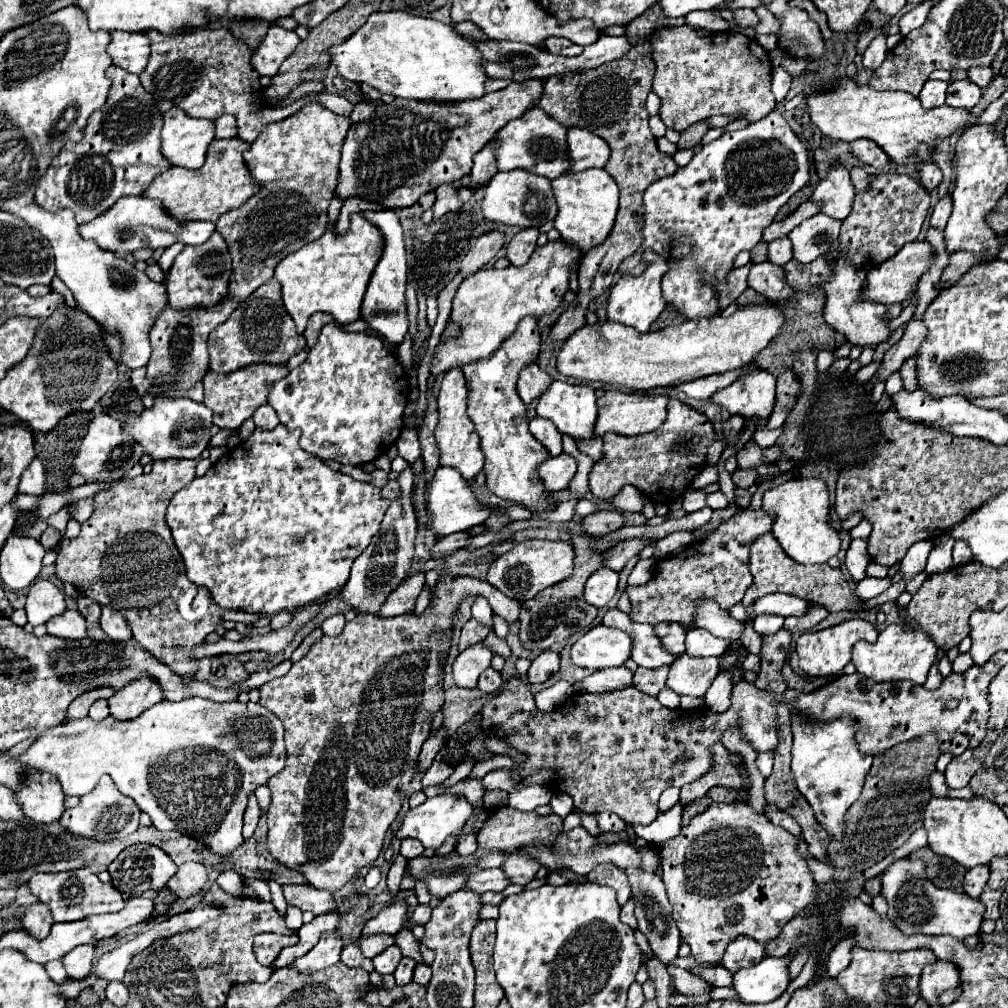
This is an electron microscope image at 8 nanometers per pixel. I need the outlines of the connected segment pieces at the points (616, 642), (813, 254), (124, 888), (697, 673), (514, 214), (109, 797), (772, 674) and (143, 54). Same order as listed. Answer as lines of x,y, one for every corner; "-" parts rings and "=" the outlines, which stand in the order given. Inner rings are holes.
594,626
570,648
570,660
588,670
622,666
630,658
630,636
616,628
=
816,214
802,224
798,224
788,238
794,246
794,258
802,264
816,260
818,256
826,254
840,234
842,220
830,218
826,214
=
136,844
122,850
108,866
112,886
122,894
138,896
146,890
160,890
166,886
178,866
158,846
=
686,654
678,656
676,662
670,666
666,686
676,694
688,696
704,696
710,688
712,680
720,670
718,658
688,658
=
526,170
498,172
484,188
482,214
488,222
514,224
520,228
530,228
530,226
538,228
540,224
544,224
546,220
554,220
556,216
556,200
550,188
550,180
=
102,776
100,782
96,784
96,788
92,792
88,792
86,796
82,796
78,806
66,810
58,822
64,830
68,830
76,836
92,838
96,842
106,842
106,840
130,836
138,828
138,816
140,816
140,808
134,804
134,800
126,798
122,792
118,792
112,778
=
780,630
778,634
762,638
762,662
760,662
760,672
756,686
760,690
772,692
772,694
782,694
786,692
786,684
782,680
782,666
786,664
786,656
790,650
790,632
=
110,32
110,44
106,48
114,66
128,70
132,74
140,74
148,64
150,44
144,34
134,32

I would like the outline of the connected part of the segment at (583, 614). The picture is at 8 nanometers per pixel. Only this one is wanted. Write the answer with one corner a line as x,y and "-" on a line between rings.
570,530
570,534
572,534
572,540
574,540
574,552
576,552
572,576
566,578
564,582
558,582
556,586
550,586
548,590
542,590
540,594
536,594
536,598
522,604
522,610
520,610
520,642
528,650
536,650
536,648
548,650
554,642
564,642
566,638
584,632
596,618
596,608
590,606
588,602
584,602
582,590
584,590
586,578
602,566
602,558
600,558
600,552
594,552
590,548
592,538
582,538
580,534
576,534
572,530

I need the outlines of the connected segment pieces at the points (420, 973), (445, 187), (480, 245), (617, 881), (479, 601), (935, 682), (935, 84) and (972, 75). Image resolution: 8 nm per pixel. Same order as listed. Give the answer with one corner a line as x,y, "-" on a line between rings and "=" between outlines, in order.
418,964
416,966
416,970
414,970
414,982
416,984
420,984
420,986
426,986
428,982
430,982
430,966
426,966
426,964
=
442,184
436,188
436,202
432,206
434,212
434,220
442,218
448,212
454,212
462,206
462,202
456,198
456,188
450,184
=
494,230
494,232
482,234
482,236
478,238
478,242
472,246
472,250
464,256
458,276
468,278
468,276
476,274
480,268
484,268
484,266
496,256
496,252
498,252
502,246
504,246
504,234
502,234
502,232
=
598,864
590,874
588,874
590,882
596,884
604,884
616,890
618,894
618,904
624,906
624,902
630,898
630,882
628,882
628,874
624,870
620,870
618,866
612,864
=
476,598
474,606
472,606
472,618
476,618
482,626
492,630
492,608
486,598
=
938,652
934,666
930,668
930,672
928,672
928,678
926,678
926,682
924,682
924,688
926,688
926,690
934,690
934,688
938,688
938,686
940,686
940,682
942,682
942,676
940,676
937,665
939,660
944,657
944,655
945,654
942,654
942,652
=
928,80
920,92
920,102
924,108
936,108
936,106
942,106
944,104
944,98
946,98
946,88
948,88
948,82
942,82
942,80
=
976,66
976,68
968,70
968,80
972,80
974,84
978,84
980,88
984,88
984,86
992,80
992,68
982,68
982,66

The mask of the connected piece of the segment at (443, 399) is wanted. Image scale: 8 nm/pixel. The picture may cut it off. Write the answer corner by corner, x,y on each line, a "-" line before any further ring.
452,368
444,374
442,382
440,382
440,392
438,392
438,426
436,426
436,444
440,450
440,466
452,466
456,468
462,478
472,484
476,474
482,470
484,466
484,454
480,450
480,438
474,432
474,424
470,422
470,418
466,416
466,380
460,368

